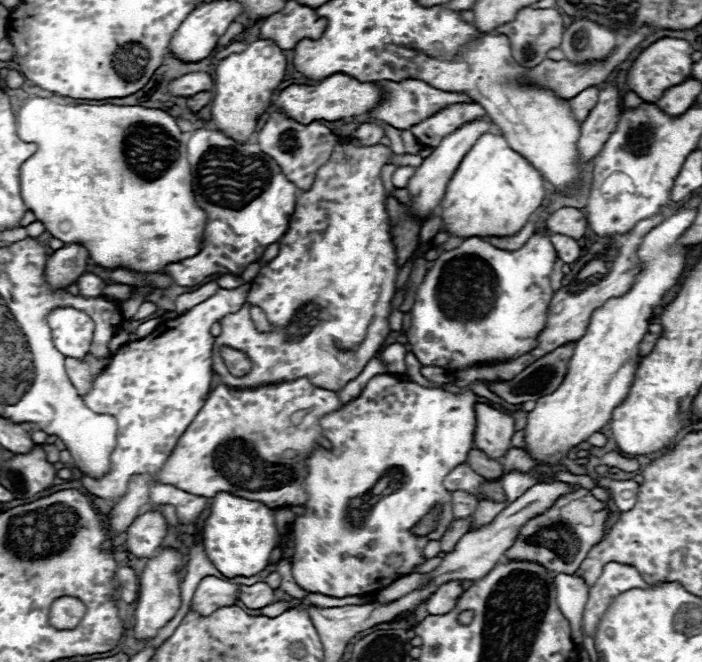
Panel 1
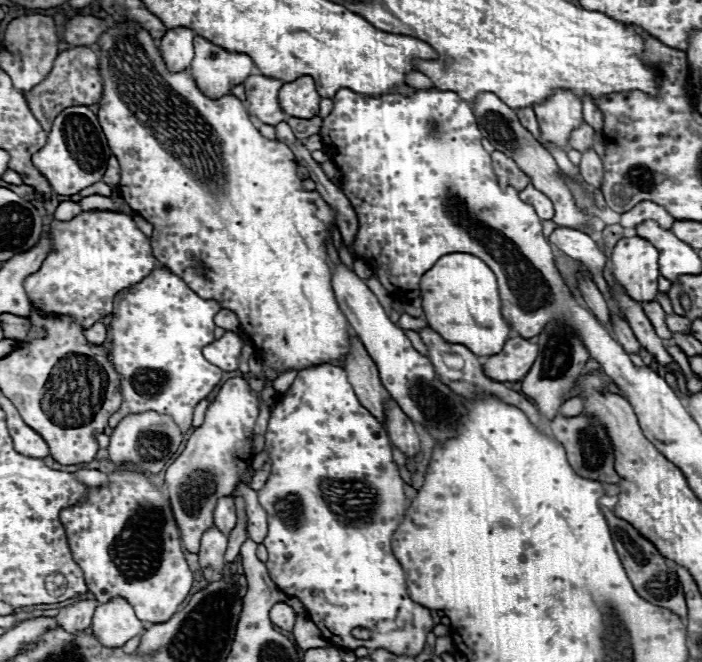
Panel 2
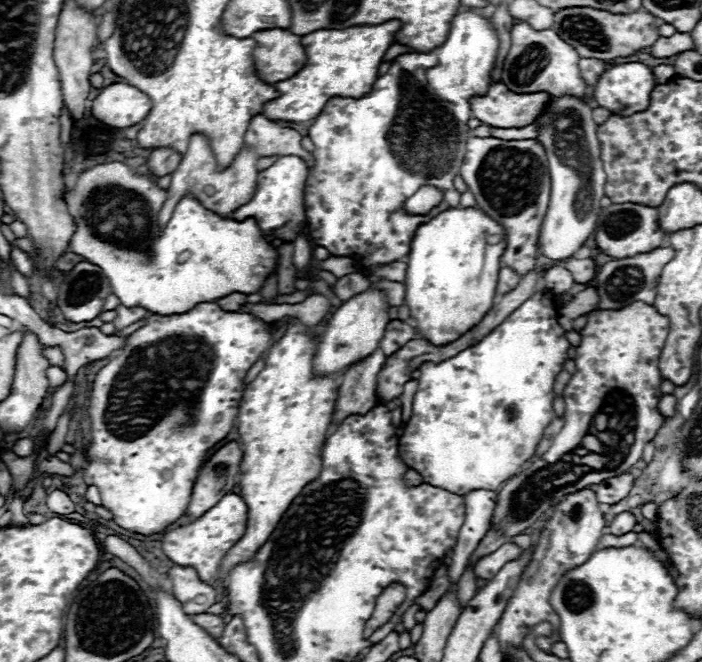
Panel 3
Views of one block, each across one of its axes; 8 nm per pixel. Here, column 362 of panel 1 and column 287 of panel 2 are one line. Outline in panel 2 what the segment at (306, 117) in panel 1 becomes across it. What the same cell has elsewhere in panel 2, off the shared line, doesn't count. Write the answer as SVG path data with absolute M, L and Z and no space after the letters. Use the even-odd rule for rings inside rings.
M302 76L294 82L286 82L280 88L280 106L288 116L310 120L318 116L320 96L314 88L314 80L310 76Z

